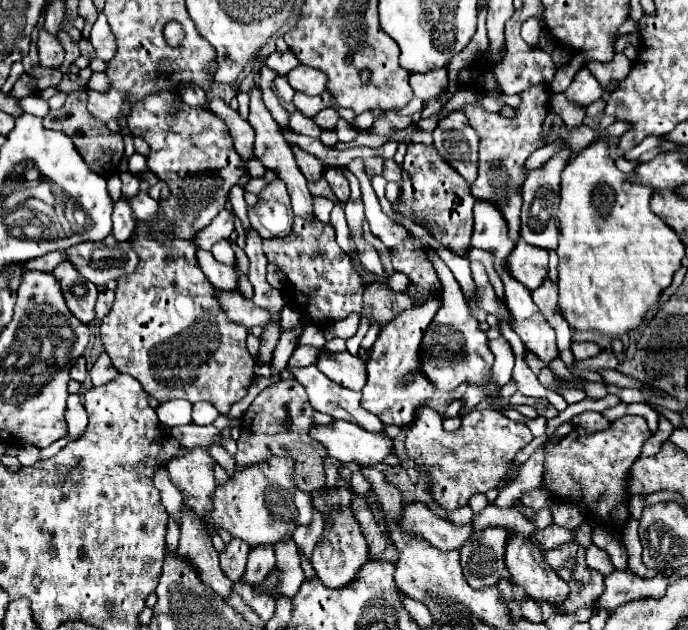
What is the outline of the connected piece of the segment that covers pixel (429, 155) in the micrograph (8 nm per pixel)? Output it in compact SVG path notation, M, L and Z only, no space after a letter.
M410 144L404 164L402 164L402 182L400 182L400 204L394 206L394 212L406 216L408 220L424 226L440 244L466 257L472 248L470 238L474 230L474 198L470 196L470 186L450 164L446 164L434 146Z

